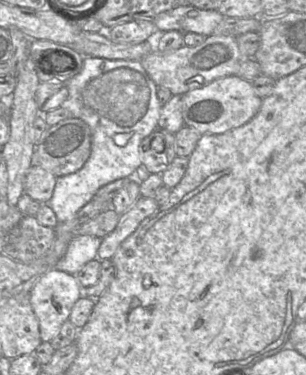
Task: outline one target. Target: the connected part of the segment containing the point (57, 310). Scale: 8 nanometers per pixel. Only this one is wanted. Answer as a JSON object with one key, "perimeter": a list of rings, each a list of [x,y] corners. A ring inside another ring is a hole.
{"perimeter":[[[53,268],[39,278],[30,291],[30,302],[39,320],[42,341],[50,342],[59,334],[61,326],[69,319],[74,304],[82,296],[83,289],[78,283],[75,274]]]}

